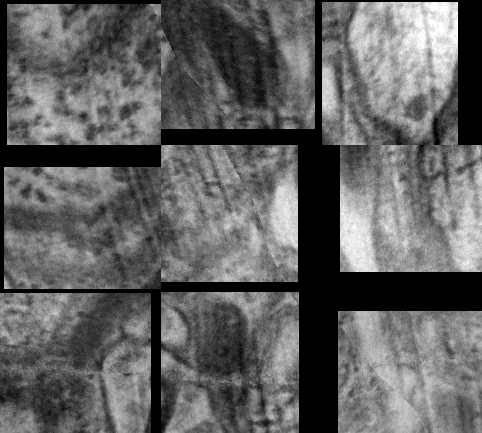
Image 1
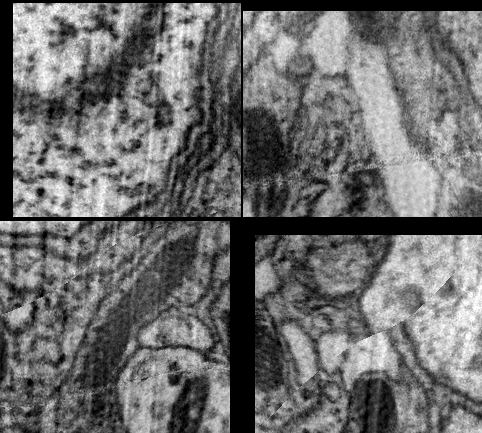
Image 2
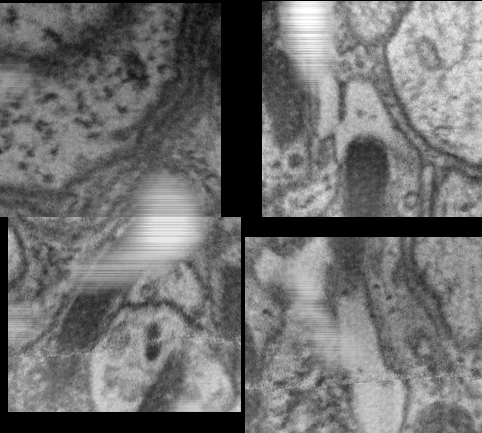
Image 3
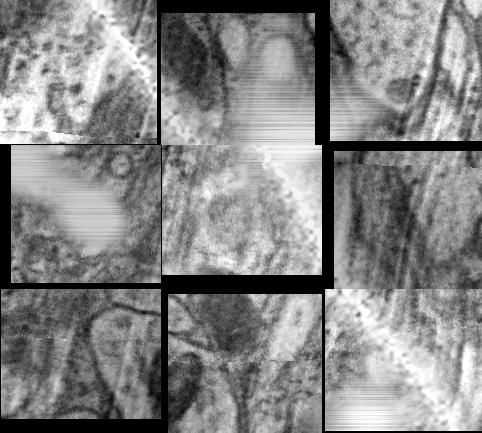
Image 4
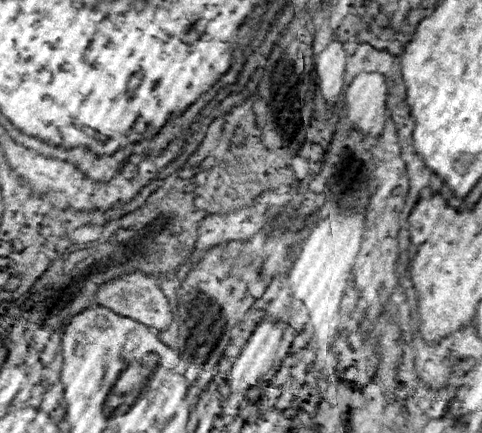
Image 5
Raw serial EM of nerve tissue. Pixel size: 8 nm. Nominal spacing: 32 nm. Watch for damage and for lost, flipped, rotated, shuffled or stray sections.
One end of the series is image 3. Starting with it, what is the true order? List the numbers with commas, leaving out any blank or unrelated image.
3, 2, 1, 5, 4

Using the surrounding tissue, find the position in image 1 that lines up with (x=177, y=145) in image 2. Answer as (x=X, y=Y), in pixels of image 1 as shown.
(x=161, y=85)

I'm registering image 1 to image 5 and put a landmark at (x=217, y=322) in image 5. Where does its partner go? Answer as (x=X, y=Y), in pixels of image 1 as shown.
(x=235, y=326)

